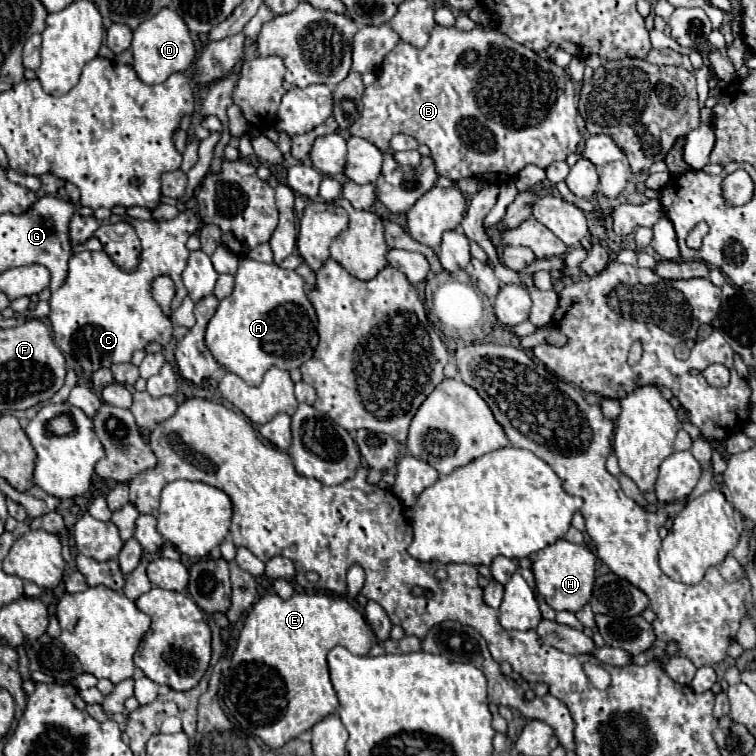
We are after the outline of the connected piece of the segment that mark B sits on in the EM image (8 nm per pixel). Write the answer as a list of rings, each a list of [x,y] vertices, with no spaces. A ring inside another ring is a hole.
[[[435,26],[425,48],[415,48],[399,40],[399,44],[385,56],[377,82],[373,82],[363,94],[361,118],[349,128],[349,132],[351,136],[373,142],[383,152],[389,148],[389,140],[395,134],[411,134],[421,144],[429,146],[437,174],[449,180],[473,176],[481,182],[501,184],[517,176],[527,164],[545,170],[553,162],[565,160],[571,152],[577,152],[577,144],[581,142],[575,124],[577,106],[573,82],[557,64],[553,64],[551,72],[551,64],[551,60],[541,58],[537,52],[505,38],[499,30],[475,26],[465,32],[455,26]]]

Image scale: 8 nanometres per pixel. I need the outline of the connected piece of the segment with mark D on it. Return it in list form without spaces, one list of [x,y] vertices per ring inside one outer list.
[[[163,8],[153,18],[141,22],[141,26],[133,32],[131,52],[133,68],[145,84],[165,82],[173,72],[185,72],[195,60],[195,44],[189,36],[189,28],[181,20],[181,16],[169,8]]]

